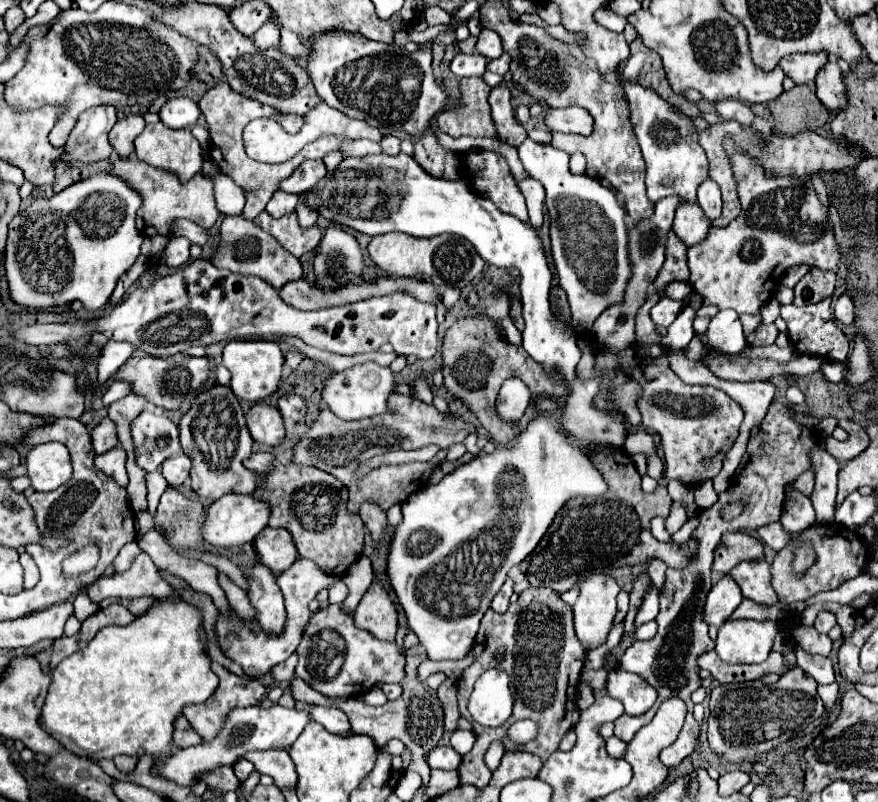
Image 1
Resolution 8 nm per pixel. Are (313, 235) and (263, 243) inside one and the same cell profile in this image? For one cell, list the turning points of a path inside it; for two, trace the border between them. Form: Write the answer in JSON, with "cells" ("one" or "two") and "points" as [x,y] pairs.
{"cells":"two","points":[[254,221],[256,226],[259,226],[264,232],[275,238],[276,242],[283,246],[292,256],[302,260]]}

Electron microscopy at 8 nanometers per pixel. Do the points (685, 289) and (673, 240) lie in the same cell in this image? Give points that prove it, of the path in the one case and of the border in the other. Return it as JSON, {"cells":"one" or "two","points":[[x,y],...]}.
{"cells":"two","points":[[662,292],[666,289],[666,286],[668,284],[671,284],[672,282],[688,281]]}

